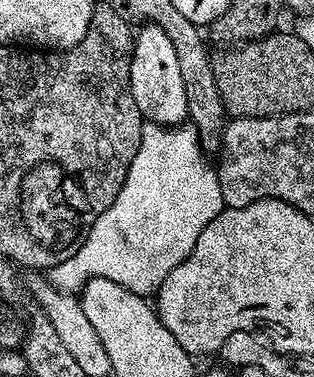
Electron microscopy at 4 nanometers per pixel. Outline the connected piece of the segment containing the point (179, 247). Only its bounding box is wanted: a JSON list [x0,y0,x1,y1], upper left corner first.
[50,123,225,296]

